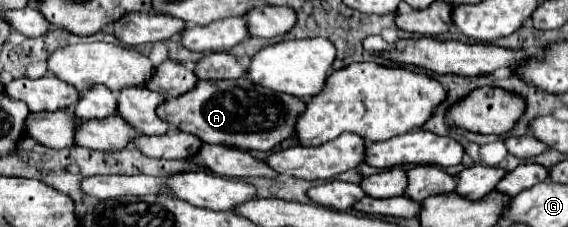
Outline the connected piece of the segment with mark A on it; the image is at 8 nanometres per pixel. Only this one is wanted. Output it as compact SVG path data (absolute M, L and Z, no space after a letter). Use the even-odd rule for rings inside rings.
M250 78L200 80L192 92L176 98L166 98L166 102L158 108L158 116L170 126L198 136L206 144L268 152L294 136L298 116L304 108L304 100L266 90L264 86L254 86Z

